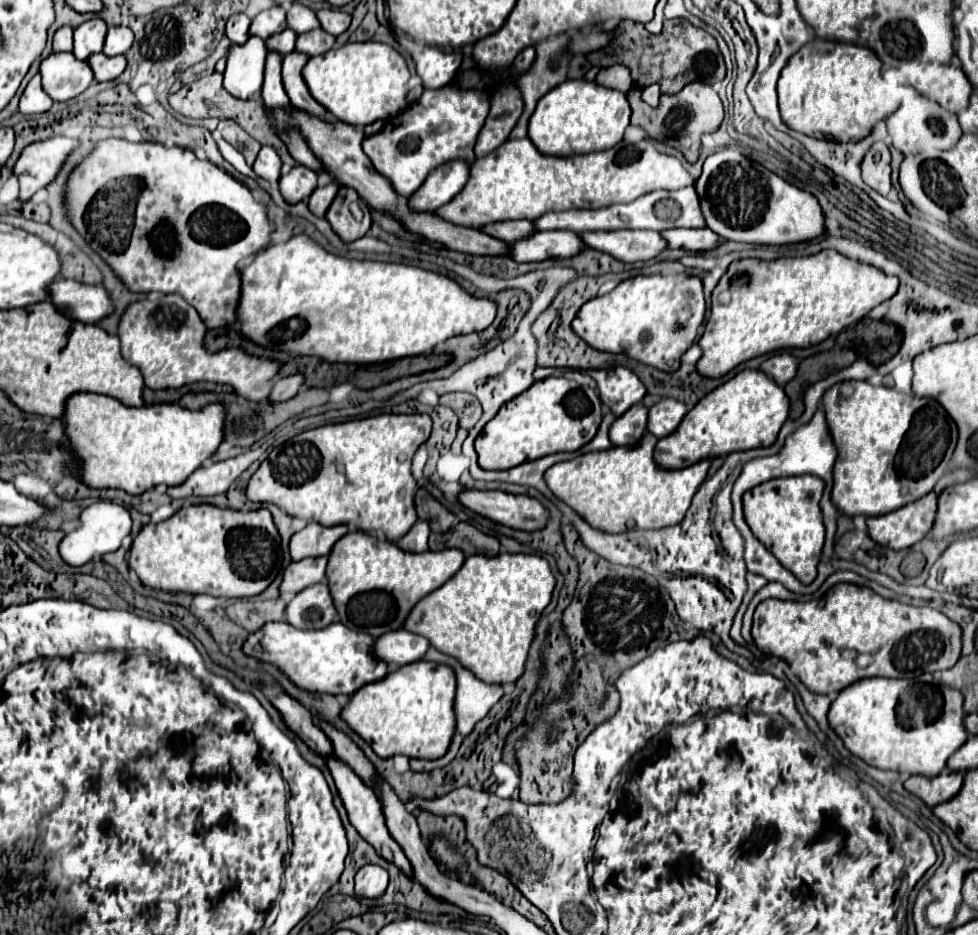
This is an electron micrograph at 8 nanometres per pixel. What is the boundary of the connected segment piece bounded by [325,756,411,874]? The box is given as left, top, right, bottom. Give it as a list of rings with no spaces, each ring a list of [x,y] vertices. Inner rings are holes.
[[[329,756],[325,758],[327,760],[327,766],[333,774],[333,780],[335,780],[335,786],[339,790],[339,796],[343,800],[343,806],[347,810],[347,816],[349,816],[349,822],[357,828],[357,832],[369,842],[375,846],[377,854],[381,854],[385,860],[393,862],[395,866],[401,866],[401,870],[405,870],[405,874],[411,874],[411,864],[409,860],[405,858],[405,852],[401,850],[401,846],[393,840],[393,836],[389,834],[387,826],[385,826],[385,818],[383,818],[383,812],[381,812],[381,802],[377,798],[377,792],[367,786],[365,782],[361,782],[361,778],[357,778],[357,774],[353,774],[353,770],[349,768],[349,764],[345,764],[341,758],[335,758],[335,756]]]

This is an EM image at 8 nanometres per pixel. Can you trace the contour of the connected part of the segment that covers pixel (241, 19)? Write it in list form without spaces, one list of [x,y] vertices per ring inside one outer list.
[[[235,14],[229,18],[227,22],[227,38],[231,40],[231,44],[245,44],[249,38],[249,24],[251,20],[245,14]]]

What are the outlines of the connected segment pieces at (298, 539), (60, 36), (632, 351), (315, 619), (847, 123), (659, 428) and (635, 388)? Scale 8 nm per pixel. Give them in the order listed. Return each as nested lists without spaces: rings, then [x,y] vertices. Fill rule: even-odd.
[[[309,522],[303,530],[293,534],[289,542],[291,558],[293,560],[303,560],[307,556],[329,556],[333,546],[337,544],[339,538],[347,534],[347,526],[321,526],[319,522]]]
[[[61,28],[55,32],[53,38],[53,52],[73,52],[73,28]]]
[[[635,276],[623,280],[609,294],[583,304],[573,320],[573,330],[595,350],[623,352],[633,360],[673,372],[681,364],[681,356],[695,342],[705,312],[703,282],[697,276]]]
[[[315,584],[305,588],[297,598],[287,604],[287,622],[295,628],[309,630],[309,628],[327,628],[335,616],[335,604],[327,584]]]
[[[815,38],[793,54],[781,72],[777,82],[779,112],[783,122],[797,132],[833,142],[859,142],[871,132],[875,122],[887,118],[899,106],[891,102],[883,88],[881,60],[873,50],[849,42]]]
[[[663,398],[649,408],[649,432],[657,438],[665,438],[677,430],[687,414],[687,406],[675,398]]]
[[[613,366],[603,370],[587,370],[597,380],[601,402],[611,406],[615,416],[625,414],[633,404],[645,396],[645,384],[625,366]]]

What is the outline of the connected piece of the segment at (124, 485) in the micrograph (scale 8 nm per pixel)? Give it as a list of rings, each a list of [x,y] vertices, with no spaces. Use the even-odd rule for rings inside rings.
[[[81,392],[69,400],[69,414],[65,414],[63,420],[69,426],[73,446],[77,446],[77,450],[81,450],[81,458],[85,458],[85,482],[89,482],[89,486],[121,488],[129,494],[143,494],[157,484],[179,486],[197,468],[201,468],[225,440],[225,414],[227,408],[221,402],[207,404],[201,410],[187,410],[179,404],[151,404],[133,408],[103,394]]]

